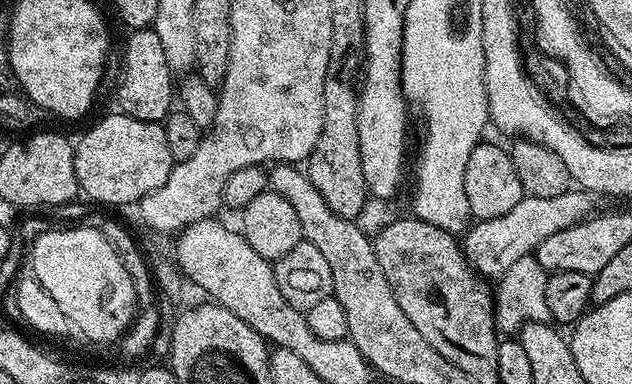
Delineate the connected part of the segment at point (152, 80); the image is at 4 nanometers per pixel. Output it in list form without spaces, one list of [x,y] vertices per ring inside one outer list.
[[[153,27],[133,29],[126,40],[126,65],[122,68],[122,85],[118,88],[118,100],[122,103],[121,111],[132,118],[141,120],[152,120],[155,122],[165,121],[172,111],[170,99],[173,101],[176,96],[176,84],[173,84],[172,73],[168,66],[168,58],[164,58],[164,46],[160,38],[156,38]]]

